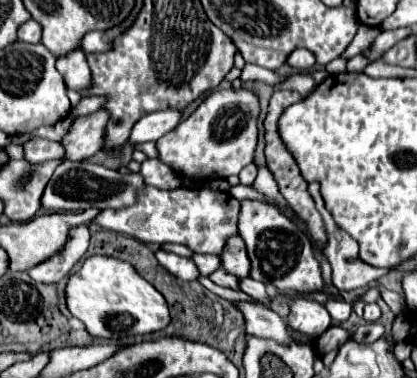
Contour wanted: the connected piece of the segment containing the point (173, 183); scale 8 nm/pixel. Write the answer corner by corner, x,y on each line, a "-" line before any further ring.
146,159
142,163
142,177
146,185
152,187
162,187
162,189
176,189
181,186
181,179
177,177
172,169
168,169
166,163
158,161
158,159

